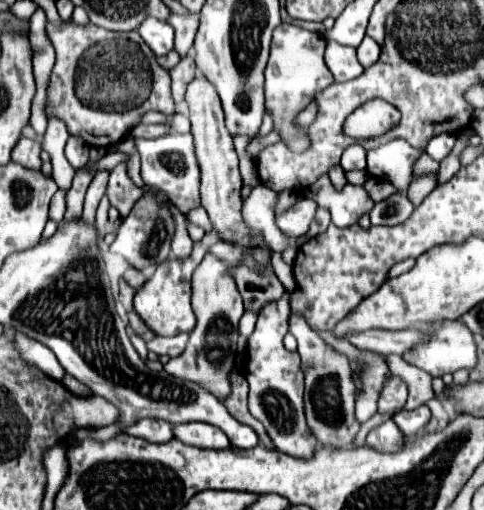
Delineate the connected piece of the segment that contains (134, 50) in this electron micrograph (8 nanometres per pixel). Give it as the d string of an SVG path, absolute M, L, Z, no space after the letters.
M48 22L46 32L56 50L46 114L64 120L70 134L84 138L90 146L112 146L138 124L142 114L150 110L168 116L174 114L170 76L158 66L152 50L136 36L136 32L112 32L94 24L76 26L74 22L64 22L62 26Z

